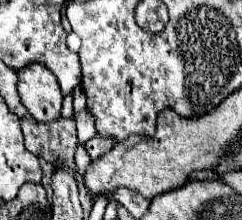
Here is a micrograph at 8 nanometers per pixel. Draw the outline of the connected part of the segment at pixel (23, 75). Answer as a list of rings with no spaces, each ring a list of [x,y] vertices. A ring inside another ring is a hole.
[[[30,64],[18,70],[18,92],[26,110],[38,122],[60,118],[62,92],[56,76],[42,64]]]

